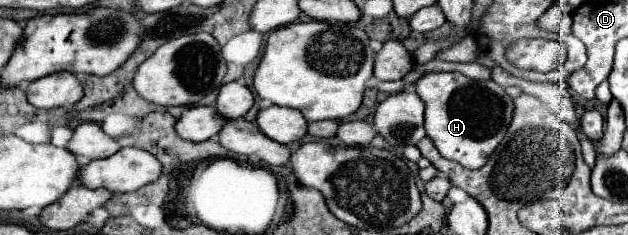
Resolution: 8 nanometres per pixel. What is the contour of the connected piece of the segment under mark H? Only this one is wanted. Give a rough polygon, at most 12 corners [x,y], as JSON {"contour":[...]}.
{"contour":[[430,72],[414,90],[440,154],[482,168],[512,120],[492,80]]}

